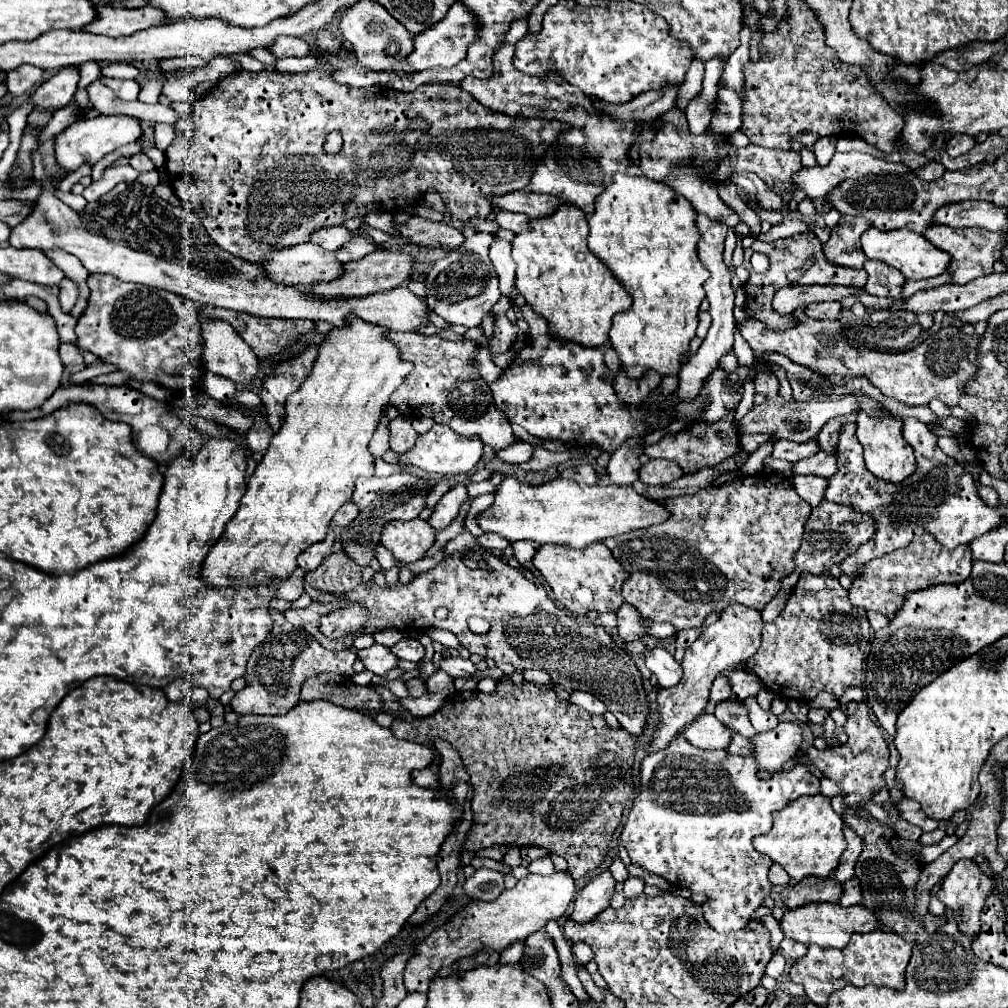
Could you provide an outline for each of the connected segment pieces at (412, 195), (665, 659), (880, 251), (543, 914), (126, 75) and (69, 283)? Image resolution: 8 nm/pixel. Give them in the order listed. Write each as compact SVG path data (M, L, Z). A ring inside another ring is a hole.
M323 62L317 64L315 68L301 72L301 74L283 74L277 70L261 70L261 72L249 72L249 70L235 70L231 76L219 80L207 96L199 98L193 104L193 122L195 122L195 136L193 140L183 146L183 136L179 134L173 144L167 148L167 172L169 172L169 184L179 192L183 202L191 212L195 212L209 232L209 236L227 252L233 256L239 256L247 262L253 264L263 264L267 252L279 250L279 248L291 248L303 242L309 242L309 234L323 228L323 226L341 226L347 218L353 216L365 216L369 212L389 212L395 214L397 210L405 210L415 206L421 196L433 188L439 192L443 204L447 206L447 212L451 218L467 222L471 218L487 218L491 212L491 200L489 196L503 196L515 190L523 190L523 186L529 184L535 166L539 164L541 156L545 156L545 150L549 144L555 140L557 132L561 132L561 124L557 120L545 120L545 118L523 118L523 116L507 116L501 112L493 112L487 106L477 104L469 92L465 92L459 86L451 84L423 84L415 92L397 92L389 86L371 86L371 88L349 88L341 86L333 80L331 76L331 64ZM339 130L343 136L343 148L339 154L325 154L323 144L325 144L325 134L323 132L333 132Z
M655 648L645 656L645 664L647 668L659 678L659 686L661 688L673 688L681 682L683 678L683 668L675 662L675 658L663 650L663 648Z
M869 228L863 236L861 236L861 244L863 244L863 252L869 260L881 260L893 268L897 268L905 278L913 278L913 280L925 280L925 278L933 278L939 276L947 270L951 256L943 250L939 250L937 246L933 246L923 234L917 234L913 230L893 230L893 232L881 232L877 228Z
M553 872L551 876L537 876L529 874L523 880L517 882L513 890L505 890L497 900L493 902L469 902L459 914L451 916L441 928L433 930L427 936L427 954L421 956L421 952L415 952L415 956L409 958L407 968L405 968L405 988L409 992L427 992L427 984L437 976L441 966L451 966L455 960L463 956L471 956L481 950L495 950L501 952L503 948L511 946L517 940L523 940L525 936L541 930L549 920L559 920L567 914L567 908L571 900L575 898L575 880L571 878L569 872Z
M111 62L101 66L101 74L105 78L119 78L119 80L135 80L139 76L139 70L131 62Z
M63 280L61 284L61 294L59 294L59 304L61 304L61 310L65 312L65 314L69 314L71 312L71 308L73 308L73 304L77 302L77 294L79 294L79 290L77 290L77 284L73 282L73 280Z

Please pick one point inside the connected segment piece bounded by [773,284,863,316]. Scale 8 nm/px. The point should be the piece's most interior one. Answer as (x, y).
(787, 299)

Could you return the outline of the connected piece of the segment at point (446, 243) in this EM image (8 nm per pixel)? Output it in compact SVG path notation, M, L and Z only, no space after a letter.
M413 216L409 222L405 224L397 224L397 230L401 232L401 236L405 240L411 240L419 246L427 246L427 248L445 248L445 250L453 250L459 248L465 242L465 236L445 224L445 222L433 222L421 216Z

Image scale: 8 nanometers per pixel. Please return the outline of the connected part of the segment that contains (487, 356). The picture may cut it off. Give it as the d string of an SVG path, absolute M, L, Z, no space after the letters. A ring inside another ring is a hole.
M475 342L477 344L477 358L475 358L475 362L477 362L477 370L479 370L479 374L483 376L483 380L485 382L493 382L493 380L497 380L497 376L503 372L493 360L491 360L491 352L487 350L487 348L483 348L479 342Z

